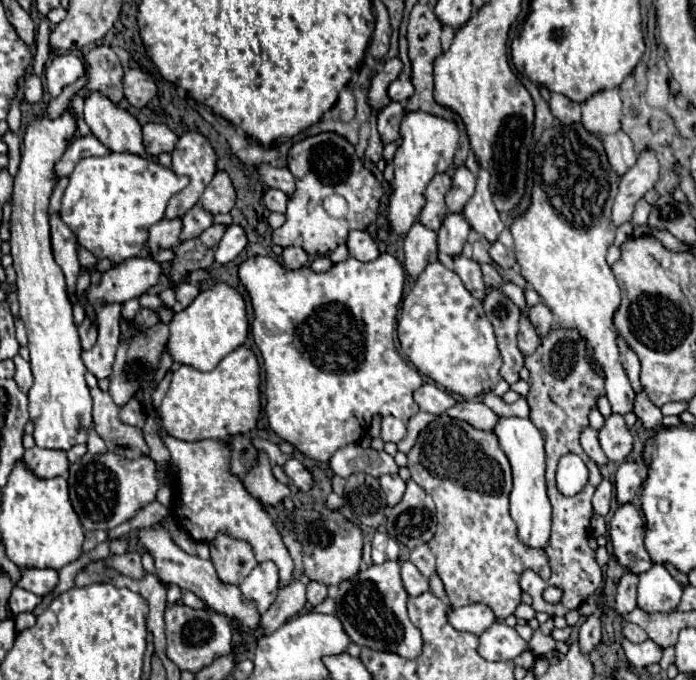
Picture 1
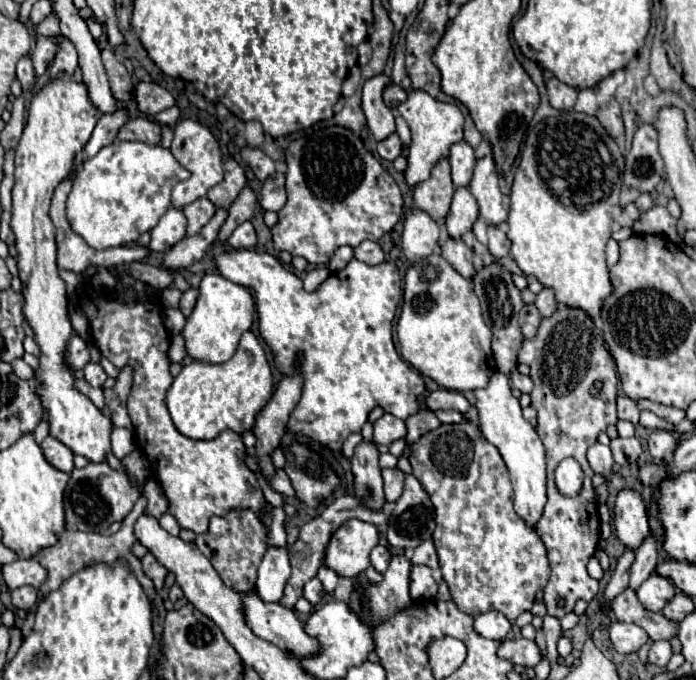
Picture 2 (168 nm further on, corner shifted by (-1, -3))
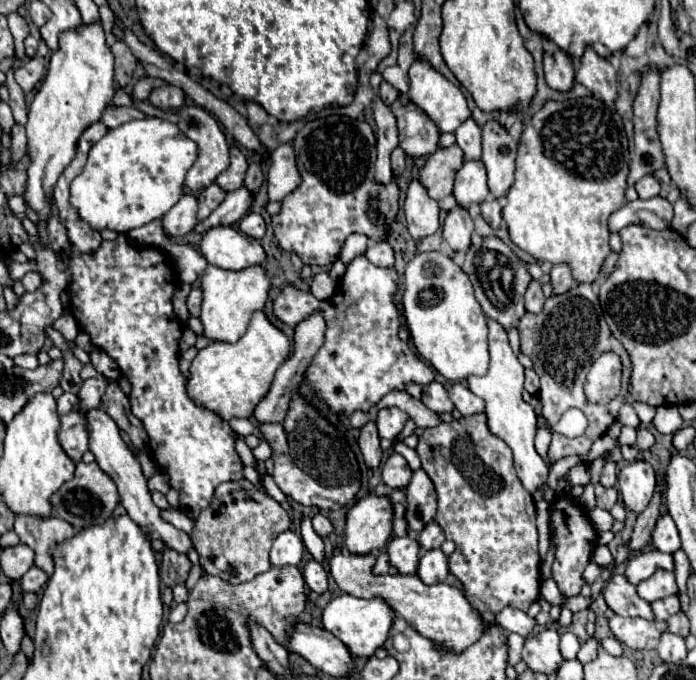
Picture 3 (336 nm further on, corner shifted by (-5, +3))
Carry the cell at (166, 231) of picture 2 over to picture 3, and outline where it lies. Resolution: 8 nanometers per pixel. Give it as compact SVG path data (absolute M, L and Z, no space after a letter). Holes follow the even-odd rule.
M184 194L162 218L164 222L164 232L172 238L182 238L184 234L188 234L190 230L194 230L194 226L198 224L196 218L198 212L198 200L192 194Z

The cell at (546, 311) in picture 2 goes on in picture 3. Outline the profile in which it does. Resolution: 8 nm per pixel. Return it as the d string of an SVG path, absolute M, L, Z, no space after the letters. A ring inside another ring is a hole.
M556 264L550 272L550 282L552 282L554 294L564 294L568 288L572 288L576 284L568 264Z

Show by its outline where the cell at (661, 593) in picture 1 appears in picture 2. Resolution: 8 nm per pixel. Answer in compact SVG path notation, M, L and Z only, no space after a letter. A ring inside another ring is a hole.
M654 572L654 574L640 586L640 590L638 590L636 594L638 594L640 604L642 604L646 610L650 610L650 612L662 612L664 606L674 598L676 590L674 590L674 584L672 584L668 578L664 578L664 576L660 576L660 574Z

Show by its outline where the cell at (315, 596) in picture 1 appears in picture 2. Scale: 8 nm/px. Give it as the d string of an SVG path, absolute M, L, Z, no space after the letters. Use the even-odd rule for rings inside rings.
M312 578L312 580L306 582L306 586L304 586L304 598L306 598L312 606L320 604L320 602L326 598L326 592L324 592L324 588L322 588L322 584L320 584L318 578Z

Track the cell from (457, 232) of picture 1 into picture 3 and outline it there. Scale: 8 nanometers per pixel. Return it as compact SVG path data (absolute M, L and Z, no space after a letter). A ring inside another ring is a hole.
M482 160L464 162L454 182L454 196L460 206L468 208L472 202L484 202L490 198L490 190L486 184L486 168Z

